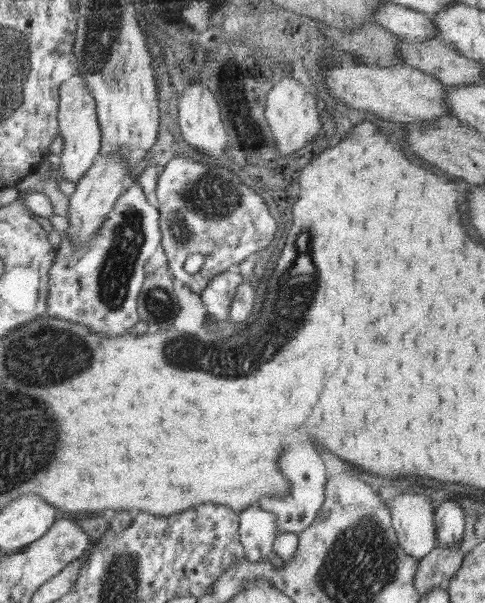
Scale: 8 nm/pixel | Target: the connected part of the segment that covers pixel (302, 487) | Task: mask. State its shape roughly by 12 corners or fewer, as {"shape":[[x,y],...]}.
{"shape":[[288,448],[280,468],[292,488],[264,497],[279,534],[313,524],[324,496],[318,448]]}

